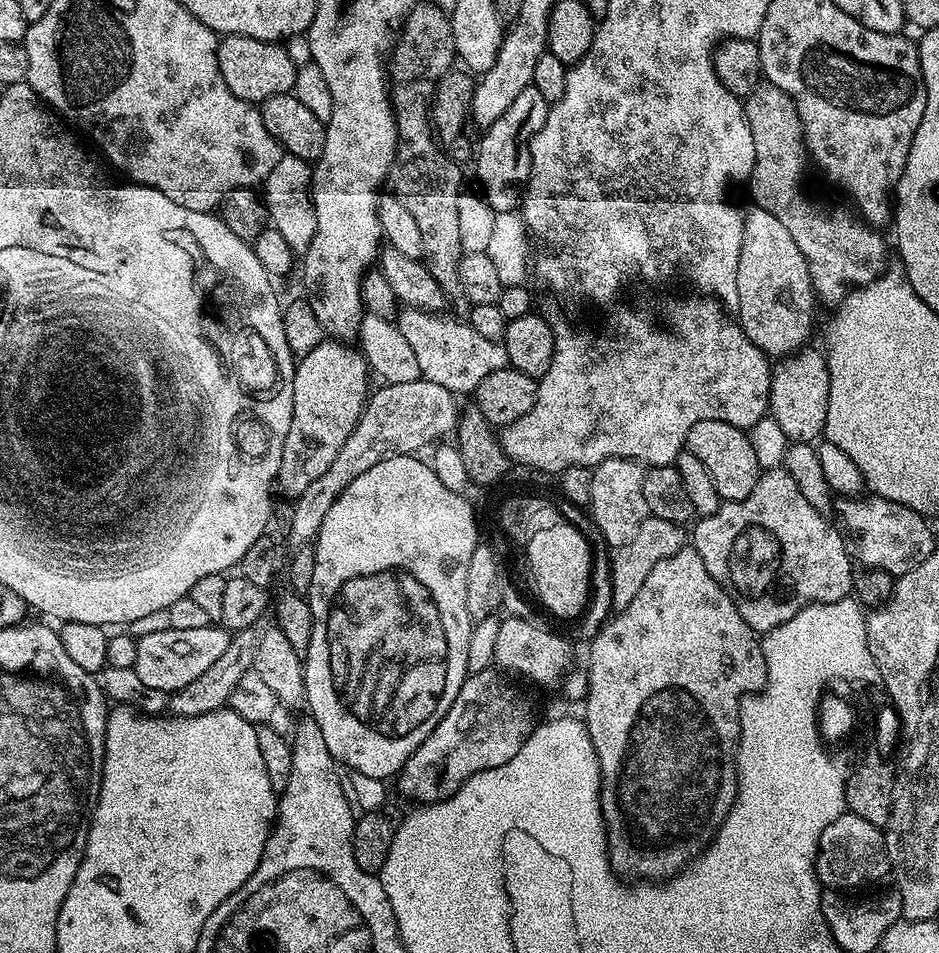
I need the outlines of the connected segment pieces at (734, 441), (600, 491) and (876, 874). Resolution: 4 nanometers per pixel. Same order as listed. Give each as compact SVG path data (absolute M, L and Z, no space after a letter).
M717 420L697 422L690 429L690 434L686 434L686 450L702 461L702 466L706 466L710 478L714 478L714 487L718 489L721 501L746 498L754 490L754 486L758 486L762 469L745 429Z
M609 458L592 469L590 502L587 507L592 511L592 520L601 538L609 544L609 549L615 550L630 542L630 538L638 534L638 526L642 526L649 515L646 498L642 494L645 471L645 465L639 460L626 458Z
M844 811L826 830L822 830L816 851L816 877L828 890L860 890L863 884L872 884L889 875L888 850L884 846L884 833L866 818Z

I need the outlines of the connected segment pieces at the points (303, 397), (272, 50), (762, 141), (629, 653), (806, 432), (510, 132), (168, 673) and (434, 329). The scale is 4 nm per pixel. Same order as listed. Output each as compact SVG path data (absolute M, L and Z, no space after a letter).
M326 338L310 354L299 357L294 374L294 406L290 418L290 434L282 446L282 462L278 488L289 498L309 489L317 478L326 474L338 450L360 421L370 395L370 369L363 352L351 343Z
M225 36L216 45L218 70L226 78L226 86L238 98L263 102L274 94L291 92L296 77L296 64L290 62L283 43L245 36Z
M761 82L756 85L756 89L750 93L743 101L744 113L746 114L746 122L750 122L750 134L754 138L754 166L750 177L750 185L752 184L752 201L755 207L766 210L770 214L774 214L774 218L778 218L778 222L782 222L782 226L786 226L790 238L794 238L794 242L798 242L798 250L802 250L802 254L808 263L810 270L810 278L812 279L812 290L817 301L820 300L824 304L832 304L831 306L839 306L844 299L847 298L849 292L857 288L865 288L867 284L873 284L880 276L883 276L889 267L888 248L890 252L890 244L880 237L881 233L873 229L872 225L865 224L863 219L851 207L843 208L840 204L796 204L796 199L800 196L800 187L804 184L804 160L806 164L806 145L804 143L804 127L798 118L798 110L794 106L794 102L782 90L778 90L778 86Z
M685 546L682 550L678 550L678 554L672 554L670 558L662 558L662 562L658 562L658 566L654 566L654 570L650 570L650 575L646 577L646 583L642 585L642 590L638 590L634 602L630 602L630 606L626 606L626 610L616 612L613 617L613 620L592 640L592 649L588 652L588 665L586 665L586 671L588 673L588 694L582 704L582 707L584 707L582 719L585 726L588 727L590 742L594 742L594 754L598 758L598 766L600 767L600 809L604 815L608 860L612 863L613 872L625 881L663 882L672 879L676 873L683 872L711 844L712 837L716 835L716 831L722 826L726 814L730 814L730 810L734 806L738 791L736 786L736 745L740 742L740 701L745 696L761 692L764 689L764 683L768 677L766 658L762 654L762 646L760 645L761 637L753 632L750 626L746 626L742 614L738 614L738 606L734 606L732 593L712 577L710 570L706 570L706 565L702 562L702 558L698 556L695 548L691 546Z
M804 348L785 357L777 363L773 369L771 380L771 402L769 404L769 415L778 422L780 429L791 443L812 444L815 443L824 432L826 420L826 406L829 405L829 368L825 355Z
M529 87L510 102L510 110L498 118L489 128L483 129L481 140L474 152L476 176L480 179L482 195L488 205L498 212L515 212L521 207L522 193L532 175L532 159L529 142L542 130L548 117L549 105L538 90Z
M211 623L196 630L180 630L169 626L156 628L137 639L137 654L132 666L139 681L150 689L162 690L169 694L182 690L203 673L230 646L232 636L227 628Z
M404 308L394 323L398 330L402 330L406 342L410 342L418 357L418 370L423 379L438 382L438 386L446 386L446 390L453 394L475 393L478 382L482 382L486 374L509 367L508 355L501 341L482 338L482 334L475 332L463 319L450 320L447 316L417 308Z

